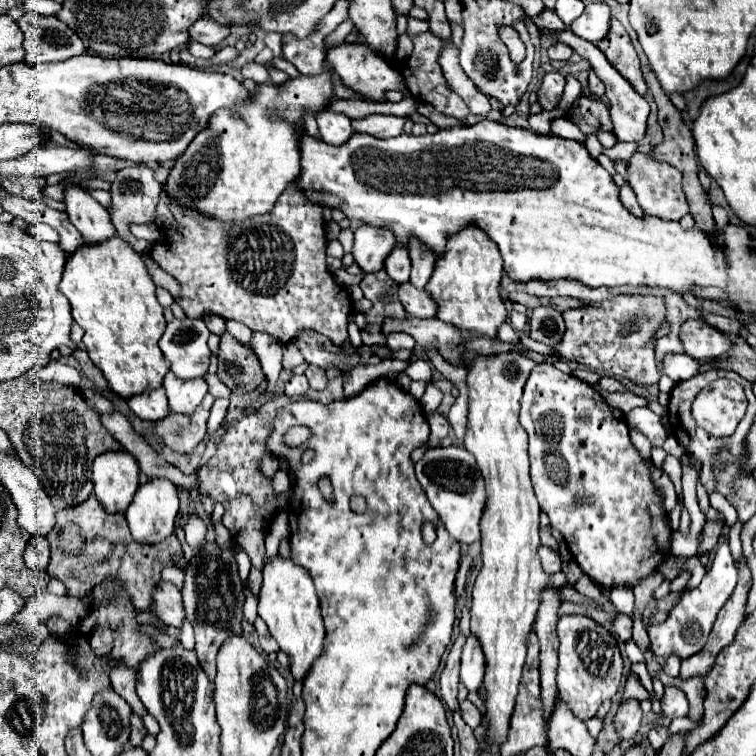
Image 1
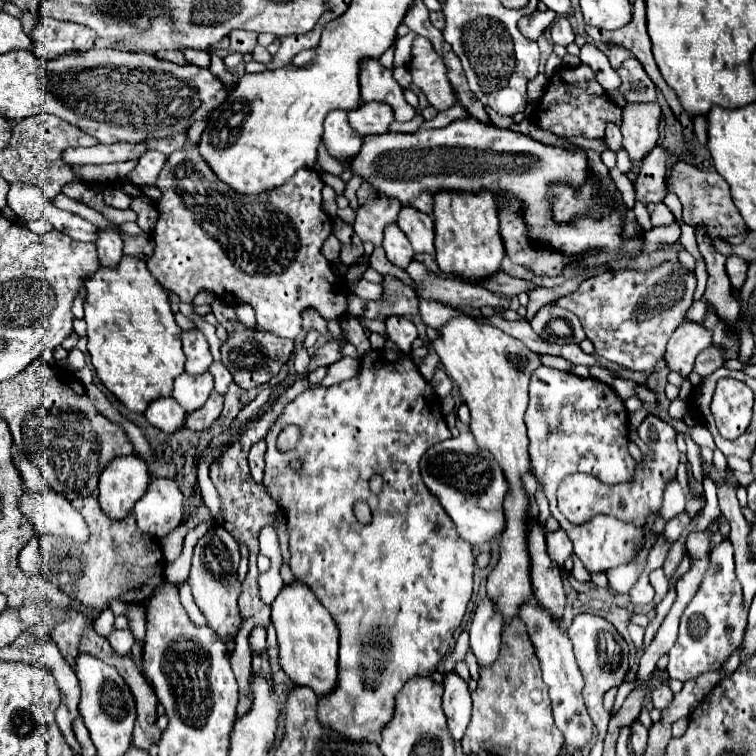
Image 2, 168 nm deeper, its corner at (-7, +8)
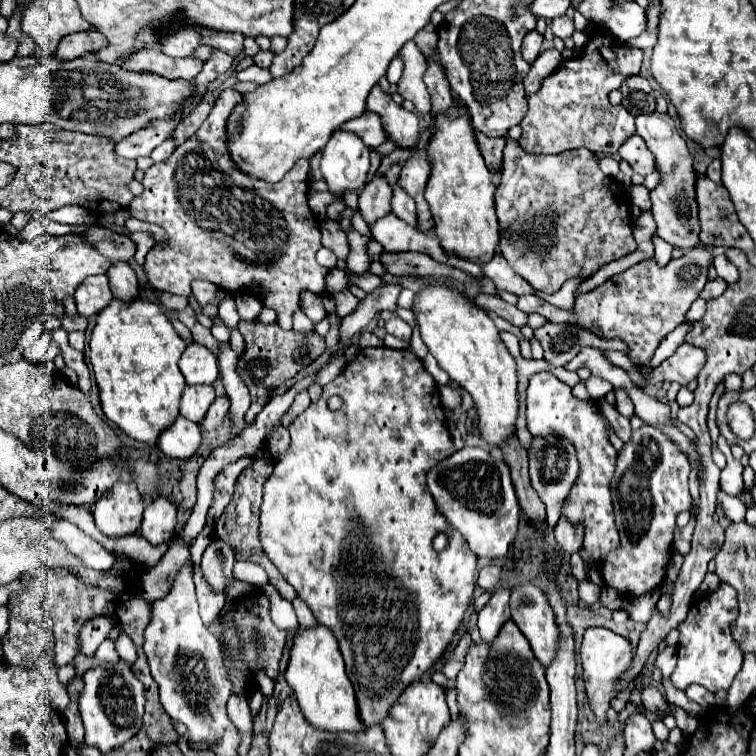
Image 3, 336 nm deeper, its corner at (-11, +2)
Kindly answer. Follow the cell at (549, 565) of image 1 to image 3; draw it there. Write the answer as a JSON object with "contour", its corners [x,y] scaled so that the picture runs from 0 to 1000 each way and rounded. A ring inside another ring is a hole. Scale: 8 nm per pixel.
{"contour":[[[741,683],[738,693],[733,698],[733,706],[735,706],[735,717],[743,730],[757,733],[770,725],[770,714],[772,714],[772,696],[770,693],[757,693],[749,683]]]}

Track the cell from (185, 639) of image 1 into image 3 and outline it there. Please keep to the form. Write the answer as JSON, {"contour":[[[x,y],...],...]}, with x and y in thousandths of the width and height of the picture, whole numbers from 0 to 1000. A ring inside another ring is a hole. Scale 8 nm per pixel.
{"contour":[[[265,751],[257,754],[257,772],[259,772],[259,791],[265,799],[265,815],[270,820],[270,825],[283,823],[283,817],[288,817],[299,788],[294,783],[280,783],[275,778],[275,770],[270,767]]]}

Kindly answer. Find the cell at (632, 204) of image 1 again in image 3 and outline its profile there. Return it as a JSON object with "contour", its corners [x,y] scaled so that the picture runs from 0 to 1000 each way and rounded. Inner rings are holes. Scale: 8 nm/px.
{"contour":[[[866,146],[862,151],[847,151],[840,155],[841,177],[854,188],[857,198],[868,209],[868,225],[876,230],[873,243],[860,251],[862,286],[868,291],[868,310],[899,331],[913,331],[926,323],[926,294],[923,294],[923,270],[921,270],[921,225],[915,220],[915,206],[907,196],[905,183],[897,177],[892,159],[884,151]]]}

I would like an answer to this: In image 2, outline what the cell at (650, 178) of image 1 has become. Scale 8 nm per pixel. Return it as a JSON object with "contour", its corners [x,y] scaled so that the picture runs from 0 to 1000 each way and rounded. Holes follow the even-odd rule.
{"contour":[[[897,212],[886,222],[886,233],[881,235],[881,254],[892,254],[899,262],[902,275],[905,275],[902,294],[907,294],[913,299],[929,296],[942,315],[963,317],[987,304],[987,296],[968,267],[963,241],[947,228],[929,228],[921,220],[907,217],[905,212]]]}

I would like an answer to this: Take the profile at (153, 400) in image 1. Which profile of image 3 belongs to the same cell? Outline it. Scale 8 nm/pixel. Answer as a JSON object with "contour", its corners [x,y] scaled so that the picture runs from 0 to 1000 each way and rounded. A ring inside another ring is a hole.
{"contour":[[[235,550],[233,558],[212,574],[209,593],[225,606],[249,608],[262,598],[265,585],[265,561],[254,561],[249,553]]]}

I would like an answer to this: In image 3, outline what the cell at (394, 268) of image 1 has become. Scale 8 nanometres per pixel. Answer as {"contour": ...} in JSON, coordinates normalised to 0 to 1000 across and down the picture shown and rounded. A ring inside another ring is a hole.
{"contour":[[[519,280],[513,286],[503,288],[500,296],[489,296],[487,302],[489,302],[492,312],[508,325],[511,333],[550,331],[550,333],[569,337],[581,348],[593,349],[598,354],[608,354],[624,365],[632,365],[632,368],[638,365],[638,354],[630,347],[606,341],[601,336],[591,336],[579,315],[571,315],[563,307],[556,307],[556,304],[545,302],[542,296],[534,296],[534,291],[529,291]]]}

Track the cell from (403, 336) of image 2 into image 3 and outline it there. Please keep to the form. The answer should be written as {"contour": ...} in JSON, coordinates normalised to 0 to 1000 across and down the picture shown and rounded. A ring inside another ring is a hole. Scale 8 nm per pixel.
{"contour":[[[519,418],[519,421],[511,423],[511,437],[513,437],[513,442],[519,442],[519,444],[524,444],[524,447],[529,447],[529,450],[542,450],[542,447],[545,447],[545,434],[542,434],[542,429],[534,426],[534,423],[526,421],[526,418]]]}

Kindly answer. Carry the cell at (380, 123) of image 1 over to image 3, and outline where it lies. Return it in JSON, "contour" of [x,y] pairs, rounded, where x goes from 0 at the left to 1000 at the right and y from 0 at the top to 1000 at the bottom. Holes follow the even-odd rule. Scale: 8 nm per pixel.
{"contour":[[[481,148],[479,153],[474,156],[466,156],[460,161],[455,161],[450,167],[450,172],[463,172],[468,175],[474,183],[479,183],[479,188],[489,196],[497,196],[503,190],[511,188],[511,177],[508,177],[508,169],[505,169],[505,159],[503,153],[497,153],[495,148]]]}

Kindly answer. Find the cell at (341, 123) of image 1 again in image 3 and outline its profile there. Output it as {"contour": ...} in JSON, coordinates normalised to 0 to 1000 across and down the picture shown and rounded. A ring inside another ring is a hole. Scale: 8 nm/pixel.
{"contour":[[[444,172],[429,193],[423,225],[434,254],[444,262],[455,262],[458,254],[476,251],[484,243],[489,198],[471,177]]]}

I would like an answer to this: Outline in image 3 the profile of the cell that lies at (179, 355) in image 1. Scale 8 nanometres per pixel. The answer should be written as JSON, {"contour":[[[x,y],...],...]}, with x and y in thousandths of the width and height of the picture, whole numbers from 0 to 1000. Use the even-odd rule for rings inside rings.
{"contour":[[[251,455],[238,474],[238,492],[249,508],[280,508],[288,500],[286,471],[267,455]]]}

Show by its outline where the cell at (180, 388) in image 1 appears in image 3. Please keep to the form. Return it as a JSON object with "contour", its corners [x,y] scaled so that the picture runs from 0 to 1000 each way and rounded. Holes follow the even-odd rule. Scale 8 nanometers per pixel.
{"contour":[[[262,508],[262,511],[246,511],[241,521],[241,534],[238,534],[238,548],[259,561],[267,558],[272,550],[278,534],[283,532],[286,521],[278,508]]]}

